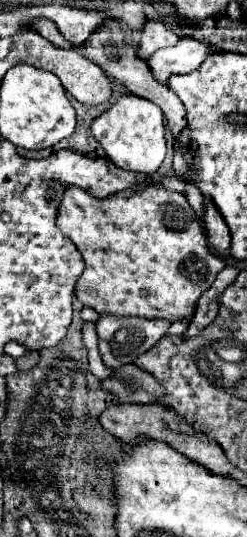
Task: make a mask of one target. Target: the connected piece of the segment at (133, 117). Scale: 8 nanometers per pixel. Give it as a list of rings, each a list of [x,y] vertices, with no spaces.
[[[131,92],[119,96],[117,102],[111,104],[111,108],[99,114],[91,124],[91,132],[95,140],[103,146],[107,158],[125,170],[153,174],[161,166],[167,152],[163,110],[151,100],[145,100]]]

